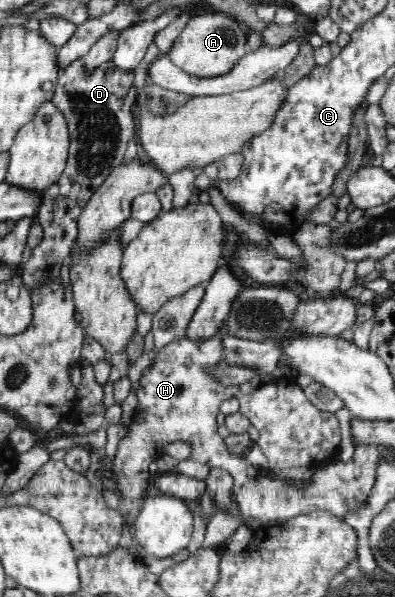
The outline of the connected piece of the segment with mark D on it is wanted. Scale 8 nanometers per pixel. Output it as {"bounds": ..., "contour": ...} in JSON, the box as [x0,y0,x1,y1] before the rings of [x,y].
{"bounds":[22,59,140,293],"contour":[[[79,59],[60,71],[56,83],[52,102],[65,116],[69,130],[69,155],[61,177],[48,189],[44,191],[41,207],[37,219],[44,230],[41,243],[33,249],[29,261],[22,267],[23,284],[31,293],[38,286],[43,286],[48,280],[57,280],[60,277],[61,265],[71,253],[71,247],[79,233],[79,215],[87,200],[99,189],[99,186],[107,179],[107,176],[123,161],[123,156],[129,147],[129,139],[136,133],[137,113],[140,106],[137,104],[137,90],[133,85],[134,72],[123,71],[117,67],[112,60],[105,61],[95,67],[91,73],[84,73],[84,61]]]}

